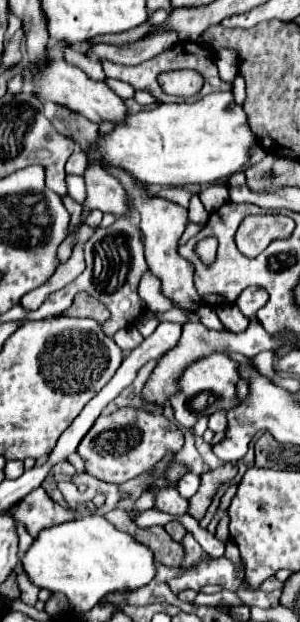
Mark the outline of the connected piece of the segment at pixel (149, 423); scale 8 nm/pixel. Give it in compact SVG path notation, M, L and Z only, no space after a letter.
M122 407L98 417L94 427L78 445L78 453L84 457L90 475L106 483L124 483L138 477L140 473L150 471L154 463L158 463L166 453L180 451L183 444L183 434L162 413Z

